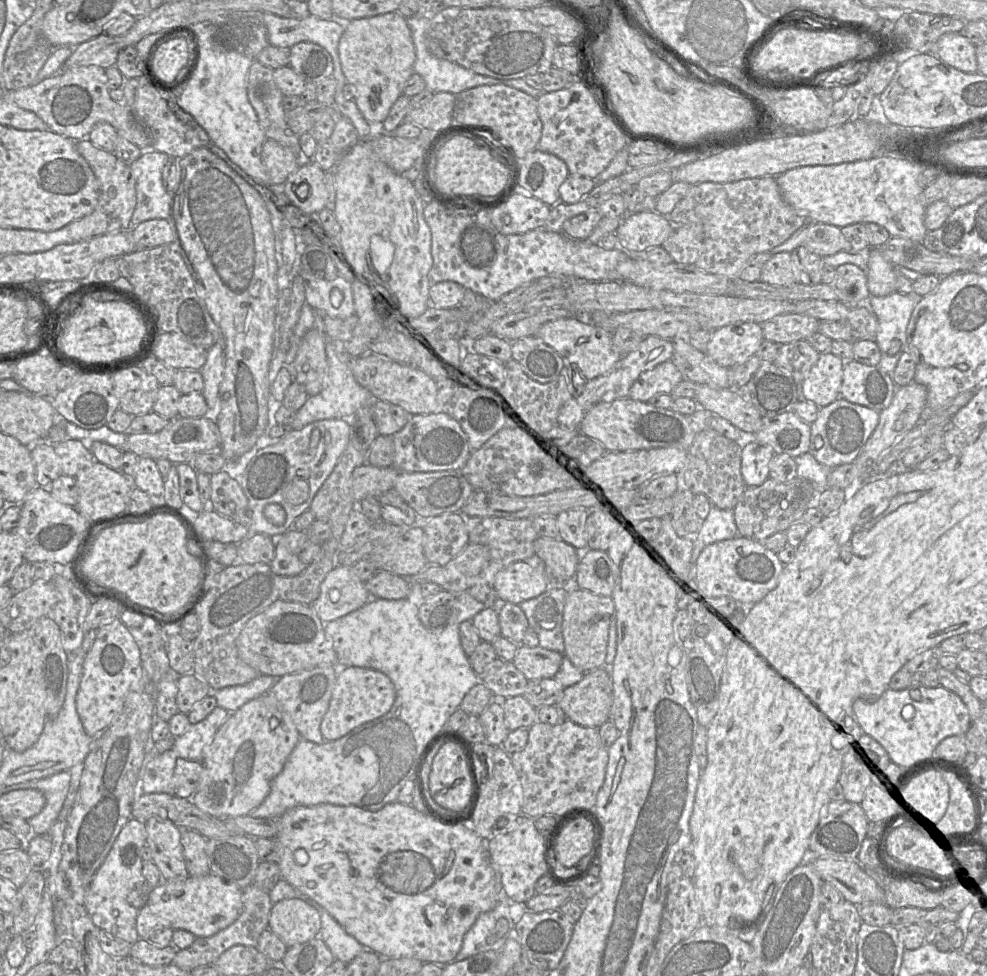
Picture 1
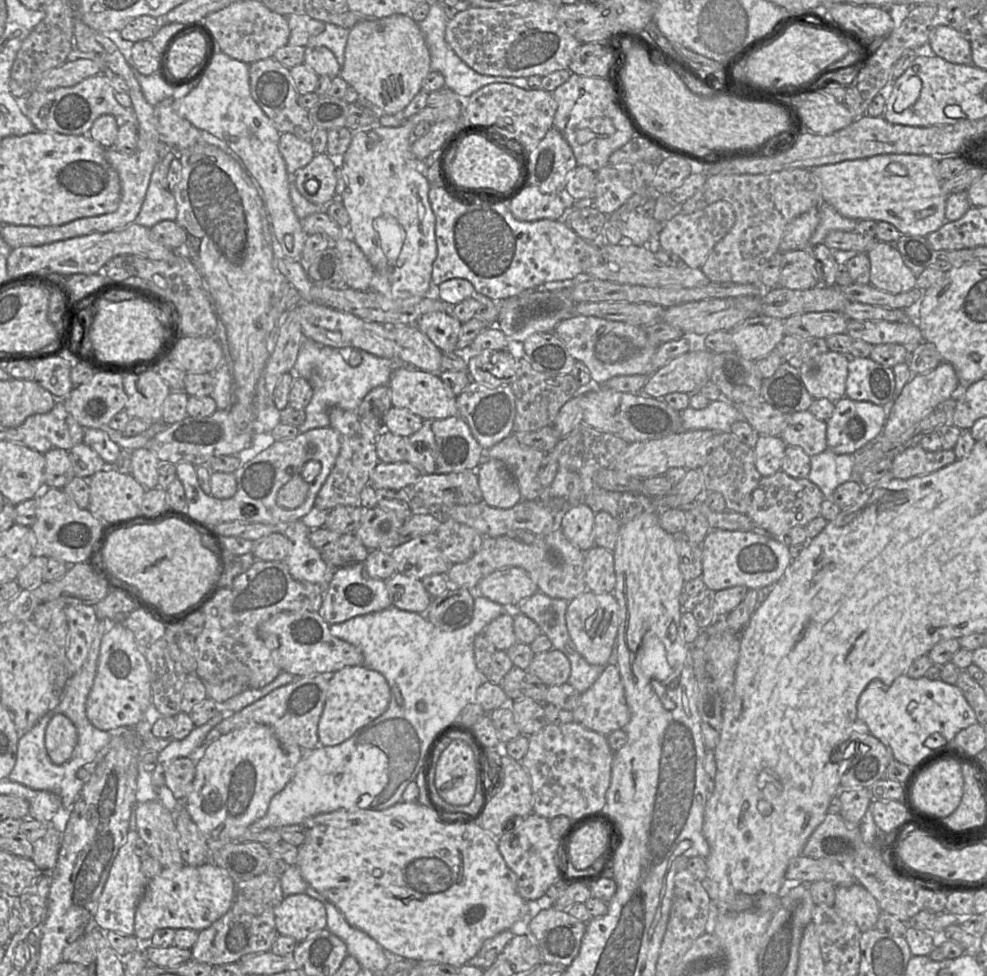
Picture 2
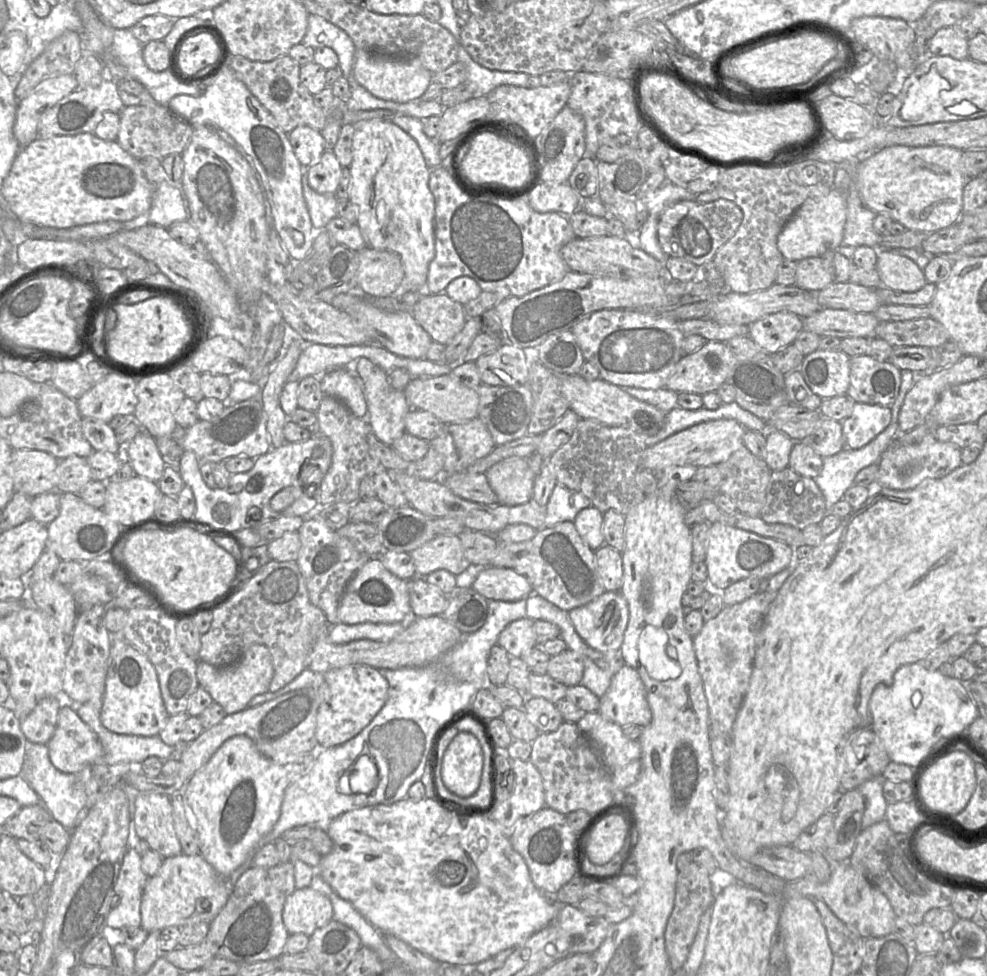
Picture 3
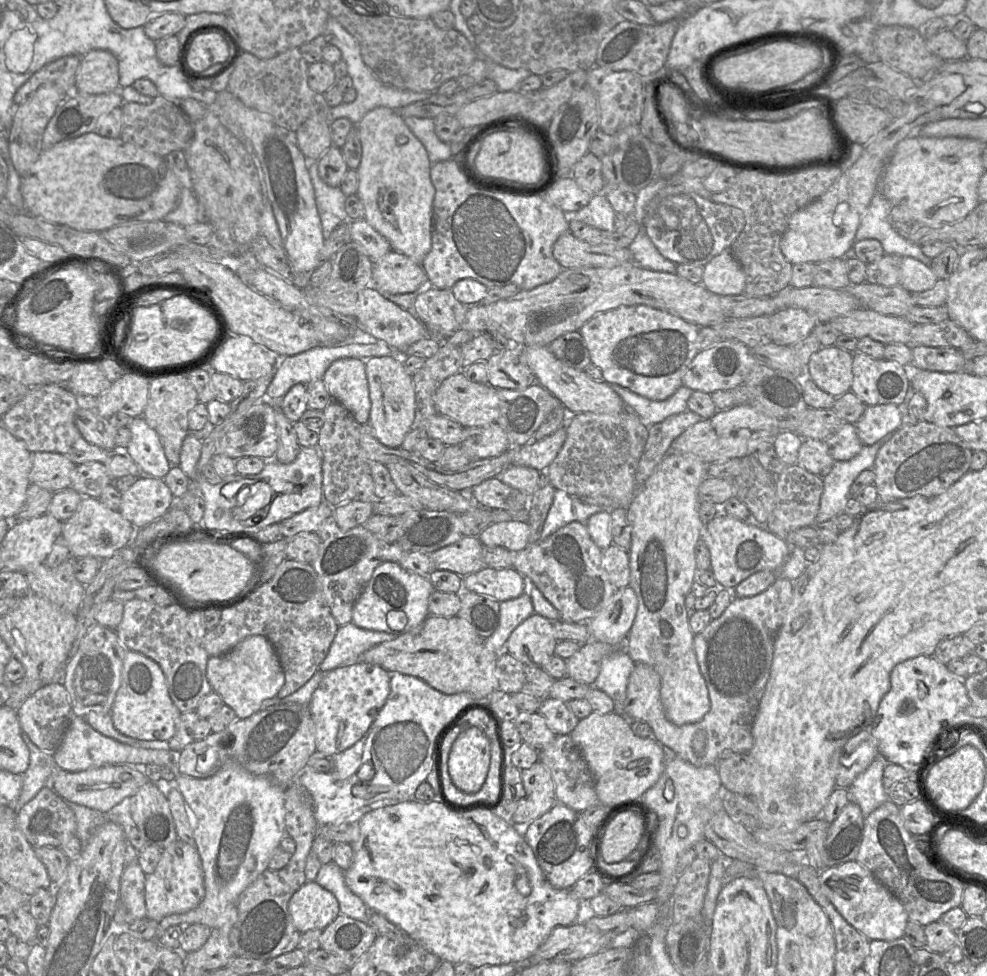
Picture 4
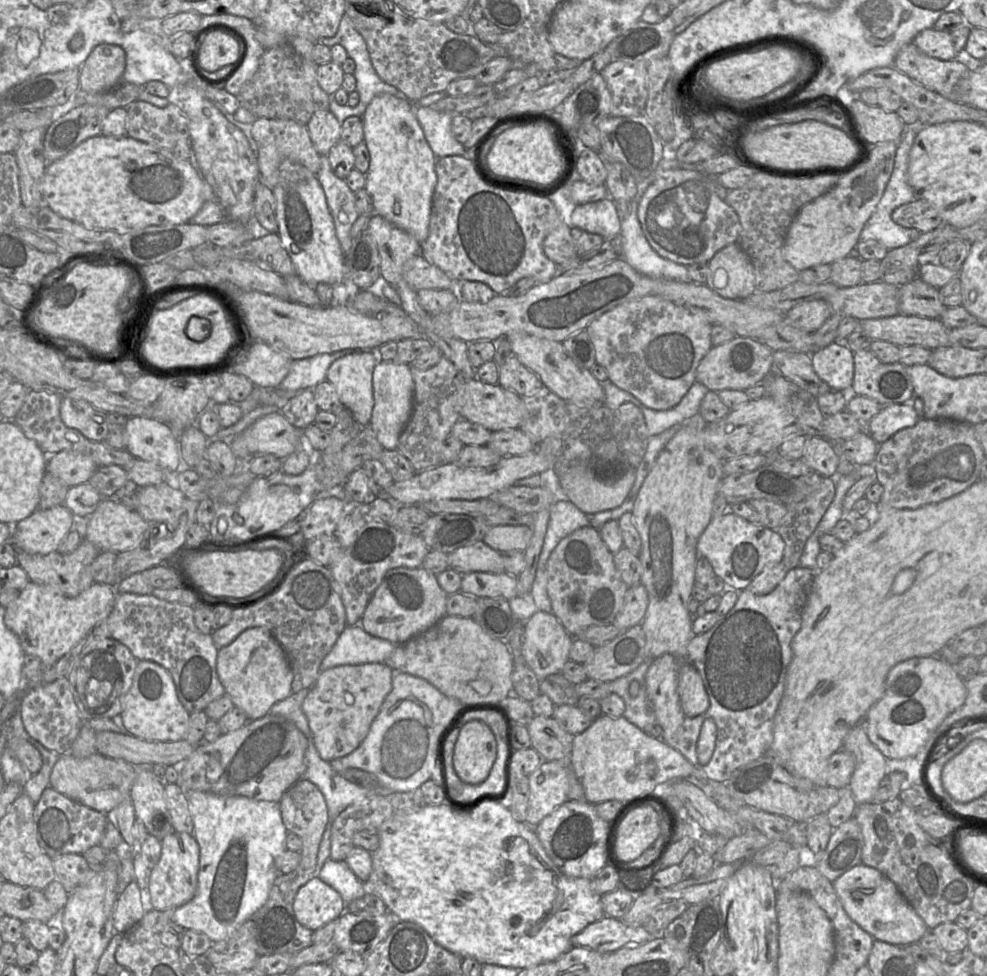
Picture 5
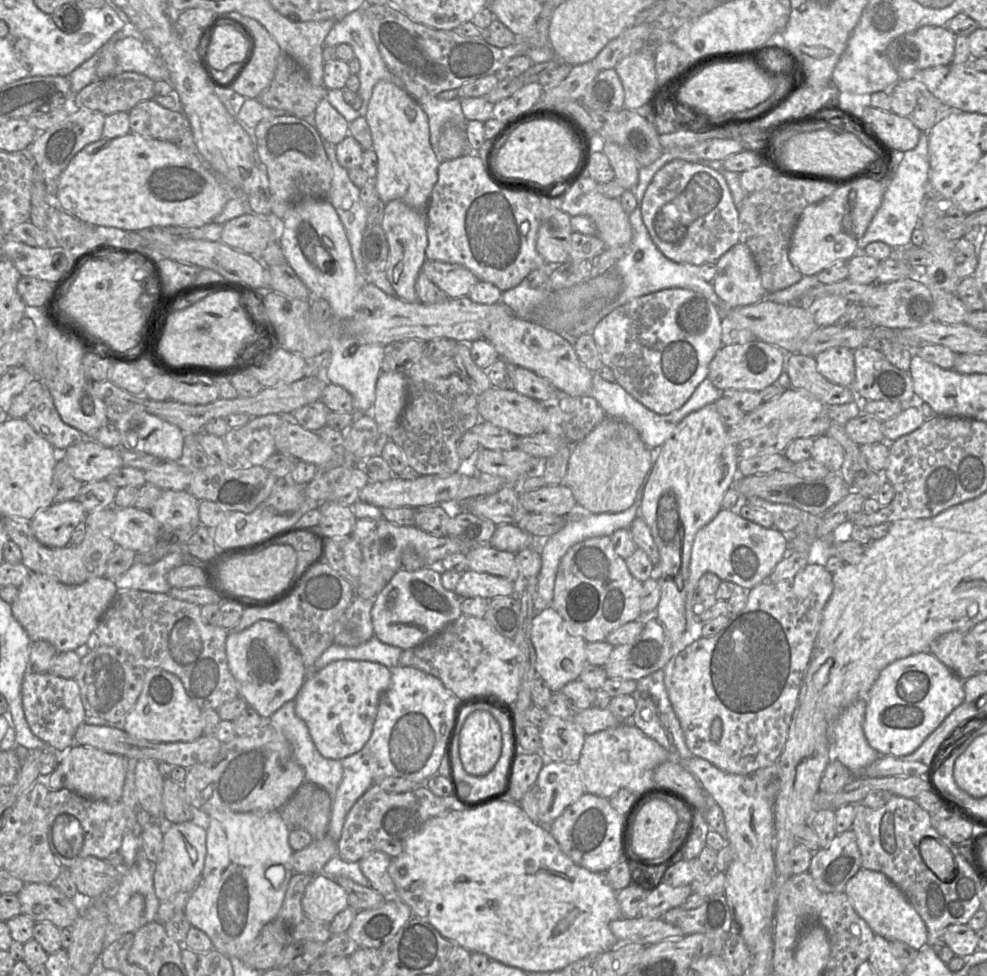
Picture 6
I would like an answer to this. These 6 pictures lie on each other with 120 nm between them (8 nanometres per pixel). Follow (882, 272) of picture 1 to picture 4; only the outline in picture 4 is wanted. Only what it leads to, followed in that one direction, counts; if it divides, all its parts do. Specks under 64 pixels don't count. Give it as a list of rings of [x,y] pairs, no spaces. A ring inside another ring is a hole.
[[[902,257],[899,284],[910,293],[927,291],[938,281],[930,268],[912,257]]]

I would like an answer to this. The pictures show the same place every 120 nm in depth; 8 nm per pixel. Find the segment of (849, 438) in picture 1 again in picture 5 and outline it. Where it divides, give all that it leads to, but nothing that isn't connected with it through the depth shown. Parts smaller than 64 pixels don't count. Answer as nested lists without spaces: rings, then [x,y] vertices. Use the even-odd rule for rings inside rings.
[[[906,404],[883,406],[880,412],[865,424],[865,432],[879,445],[899,430],[914,426],[920,419],[915,409]]]

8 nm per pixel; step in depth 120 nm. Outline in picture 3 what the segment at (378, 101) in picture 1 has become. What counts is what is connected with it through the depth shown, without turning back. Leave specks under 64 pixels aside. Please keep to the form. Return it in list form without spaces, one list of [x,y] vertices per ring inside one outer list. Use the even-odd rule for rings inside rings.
[[[356,49],[352,73],[355,80],[375,97],[398,103],[419,99],[432,81],[432,73],[418,57],[400,59],[364,49]]]

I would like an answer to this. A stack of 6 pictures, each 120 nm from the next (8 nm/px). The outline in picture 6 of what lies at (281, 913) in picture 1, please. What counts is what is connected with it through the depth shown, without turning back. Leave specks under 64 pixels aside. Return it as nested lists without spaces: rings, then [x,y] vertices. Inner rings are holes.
[[[323,873],[315,875],[308,884],[301,904],[309,919],[326,925],[349,906],[345,890]]]

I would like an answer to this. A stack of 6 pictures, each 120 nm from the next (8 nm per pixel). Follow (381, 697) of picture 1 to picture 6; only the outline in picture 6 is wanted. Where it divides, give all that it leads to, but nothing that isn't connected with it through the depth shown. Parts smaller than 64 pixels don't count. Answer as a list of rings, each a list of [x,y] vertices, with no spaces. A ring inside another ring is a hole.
[[[338,660],[309,674],[294,700],[295,714],[307,725],[324,758],[342,760],[364,747],[371,737],[381,696],[390,682],[391,669],[369,661]]]

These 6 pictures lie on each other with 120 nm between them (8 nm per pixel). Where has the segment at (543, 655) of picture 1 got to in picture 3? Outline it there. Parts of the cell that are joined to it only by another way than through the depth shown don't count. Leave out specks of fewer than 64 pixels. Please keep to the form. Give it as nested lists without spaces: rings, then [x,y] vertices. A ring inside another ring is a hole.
[[[569,649],[549,659],[547,674],[566,687],[581,683],[584,673],[584,663],[581,656]]]

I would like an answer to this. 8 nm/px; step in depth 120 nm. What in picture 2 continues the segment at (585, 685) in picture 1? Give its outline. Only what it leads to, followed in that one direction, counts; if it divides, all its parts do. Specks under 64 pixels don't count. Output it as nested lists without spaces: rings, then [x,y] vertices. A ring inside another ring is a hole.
[[[605,665],[603,672],[594,684],[580,694],[578,706],[572,713],[574,722],[604,736],[624,728],[629,723],[630,710],[626,702],[624,685],[617,665]]]

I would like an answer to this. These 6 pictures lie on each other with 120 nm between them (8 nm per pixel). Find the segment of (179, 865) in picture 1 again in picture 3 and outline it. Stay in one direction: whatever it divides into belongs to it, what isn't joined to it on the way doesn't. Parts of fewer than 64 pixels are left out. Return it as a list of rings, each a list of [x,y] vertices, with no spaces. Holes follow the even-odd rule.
[[[141,792],[135,799],[135,829],[163,859],[183,854],[176,835],[170,796]]]

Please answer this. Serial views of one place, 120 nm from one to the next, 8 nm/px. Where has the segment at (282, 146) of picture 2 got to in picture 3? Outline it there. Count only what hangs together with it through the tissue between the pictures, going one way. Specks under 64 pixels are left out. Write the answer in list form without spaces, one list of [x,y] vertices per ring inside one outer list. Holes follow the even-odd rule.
[[[308,126],[296,127],[288,133],[288,139],[302,166],[314,165],[325,151],[325,141],[321,131]]]

